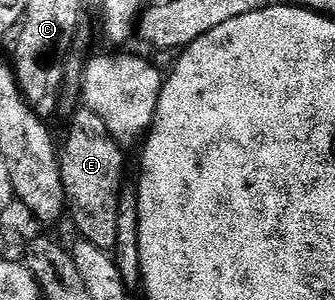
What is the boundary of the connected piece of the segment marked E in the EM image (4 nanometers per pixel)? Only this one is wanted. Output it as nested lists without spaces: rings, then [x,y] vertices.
[[[80,107],[70,120],[67,141],[64,144],[62,141],[59,157],[59,173],[63,179],[63,194],[69,205],[69,216],[75,219],[75,228],[82,239],[93,242],[93,246],[98,248],[111,250],[117,242],[117,214],[121,189],[124,187],[125,152],[111,136],[105,122],[86,107]]]

